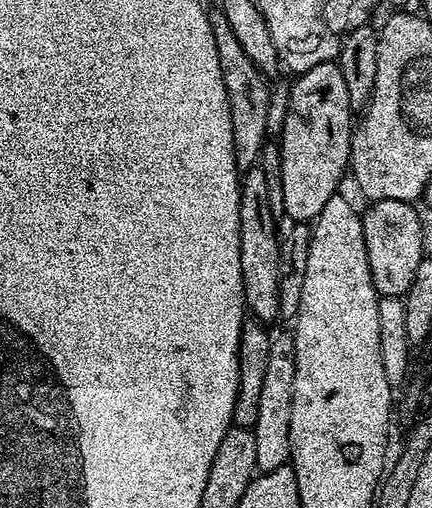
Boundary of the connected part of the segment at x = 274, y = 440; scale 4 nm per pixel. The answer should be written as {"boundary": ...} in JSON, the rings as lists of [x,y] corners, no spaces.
{"boundary":[[[286,333],[272,340],[267,353],[267,369],[263,376],[263,389],[259,393],[259,417],[252,427],[255,437],[255,461],[258,472],[286,466],[290,462],[291,405],[295,385],[295,345],[292,334]]]}

